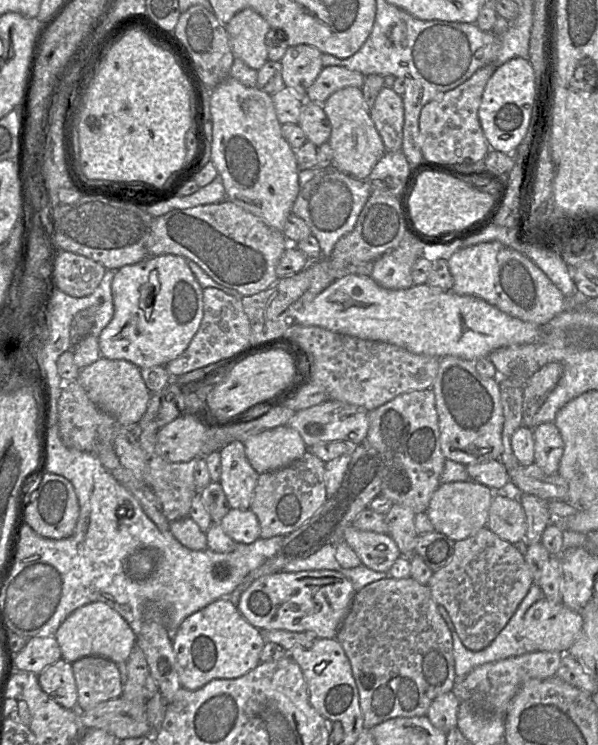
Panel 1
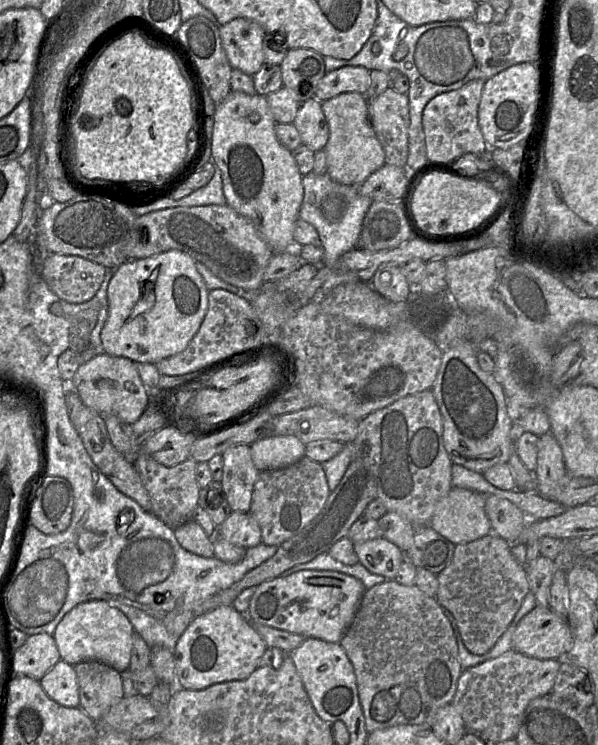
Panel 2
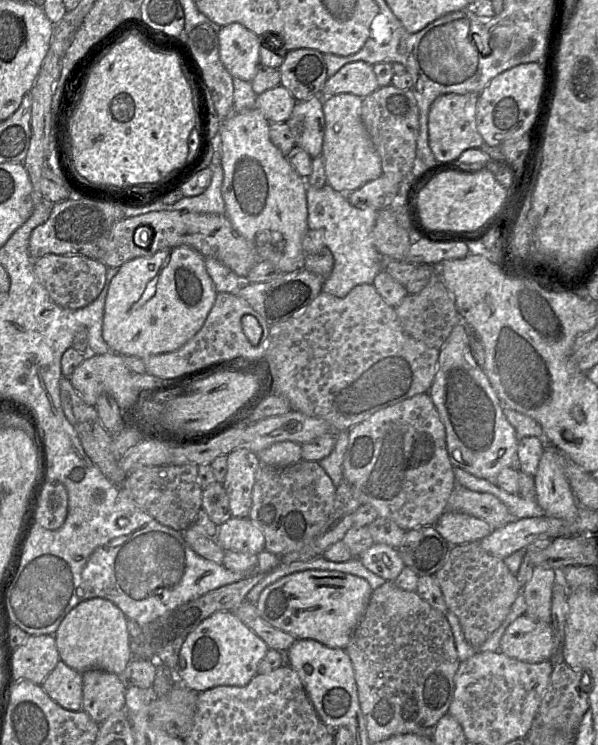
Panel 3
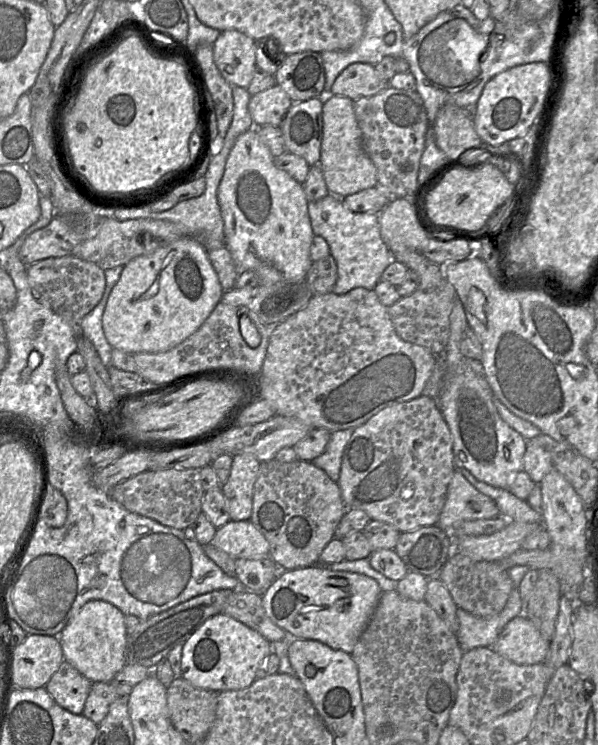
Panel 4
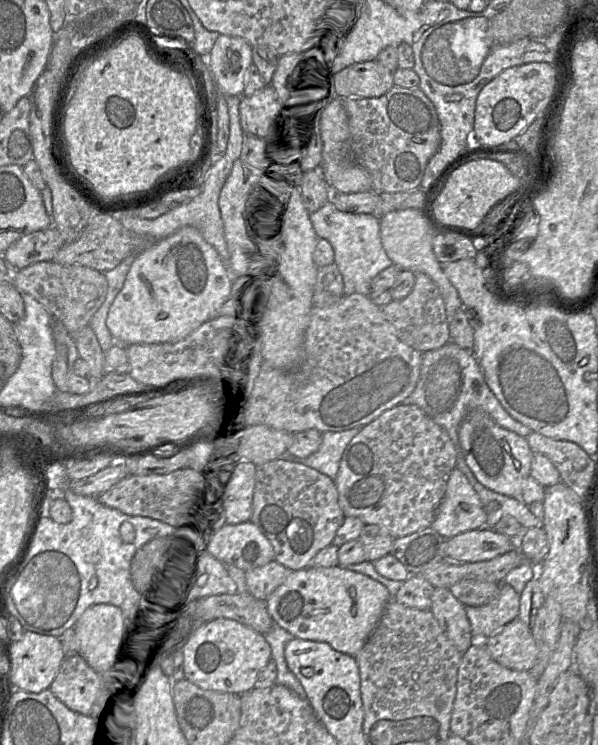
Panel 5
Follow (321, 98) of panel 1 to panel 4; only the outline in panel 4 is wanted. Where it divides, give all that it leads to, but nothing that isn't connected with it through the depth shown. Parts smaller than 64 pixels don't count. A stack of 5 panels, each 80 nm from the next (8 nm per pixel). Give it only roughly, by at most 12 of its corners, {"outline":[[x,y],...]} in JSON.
{"outline":[[347,66],[329,94],[353,101],[374,96],[389,86],[375,66]]}

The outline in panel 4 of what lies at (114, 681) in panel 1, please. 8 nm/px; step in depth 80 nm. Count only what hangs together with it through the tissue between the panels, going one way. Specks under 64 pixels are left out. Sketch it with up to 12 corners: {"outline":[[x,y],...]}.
{"outline":[[92,682],[82,714],[99,725],[120,697],[110,682]]}

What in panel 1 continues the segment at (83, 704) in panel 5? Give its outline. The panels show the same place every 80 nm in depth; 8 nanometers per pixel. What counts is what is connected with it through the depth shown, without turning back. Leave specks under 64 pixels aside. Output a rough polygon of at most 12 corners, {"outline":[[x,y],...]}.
{"outline":[[64,659],[38,675],[42,690],[66,709],[77,709],[72,663]]}

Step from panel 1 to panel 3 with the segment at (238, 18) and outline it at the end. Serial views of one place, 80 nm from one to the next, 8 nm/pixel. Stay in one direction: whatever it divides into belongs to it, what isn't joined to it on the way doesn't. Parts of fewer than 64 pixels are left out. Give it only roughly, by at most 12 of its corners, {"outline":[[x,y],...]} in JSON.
{"outline":[[240,23],[221,27],[220,60],[251,82],[261,37]]}

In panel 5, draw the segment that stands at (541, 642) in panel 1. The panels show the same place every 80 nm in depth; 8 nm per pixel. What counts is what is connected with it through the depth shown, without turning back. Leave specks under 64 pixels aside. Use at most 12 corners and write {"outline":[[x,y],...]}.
{"outline":[[518,617],[484,641],[491,658],[529,671],[537,656]]}

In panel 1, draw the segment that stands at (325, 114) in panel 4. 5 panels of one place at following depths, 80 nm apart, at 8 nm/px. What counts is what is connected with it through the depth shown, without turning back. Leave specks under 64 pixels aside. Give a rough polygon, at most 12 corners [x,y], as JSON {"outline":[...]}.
{"outline":[[362,88],[322,106],[332,165],[367,180],[386,148]]}

